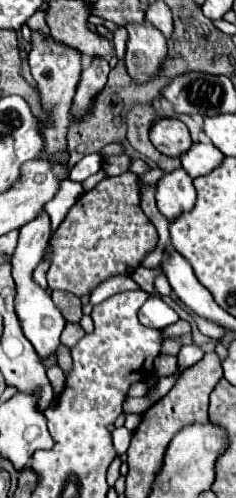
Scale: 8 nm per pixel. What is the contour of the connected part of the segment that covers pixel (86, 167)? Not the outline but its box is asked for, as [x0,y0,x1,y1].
[68,153,102,183]

